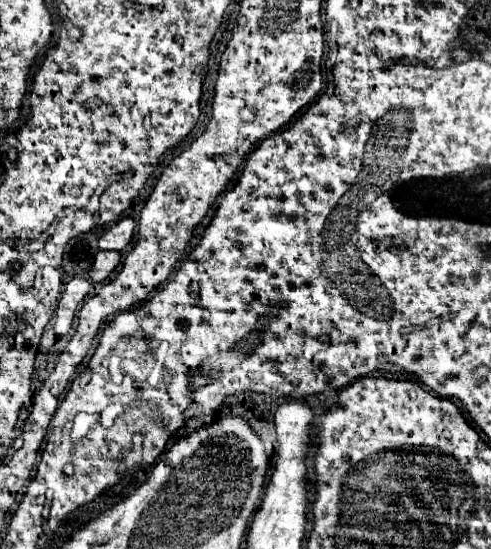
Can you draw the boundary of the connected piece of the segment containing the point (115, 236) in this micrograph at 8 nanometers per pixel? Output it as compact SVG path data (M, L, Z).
M124 217L100 237L100 249L124 251L132 239L132 233L134 233L134 221L130 217Z

